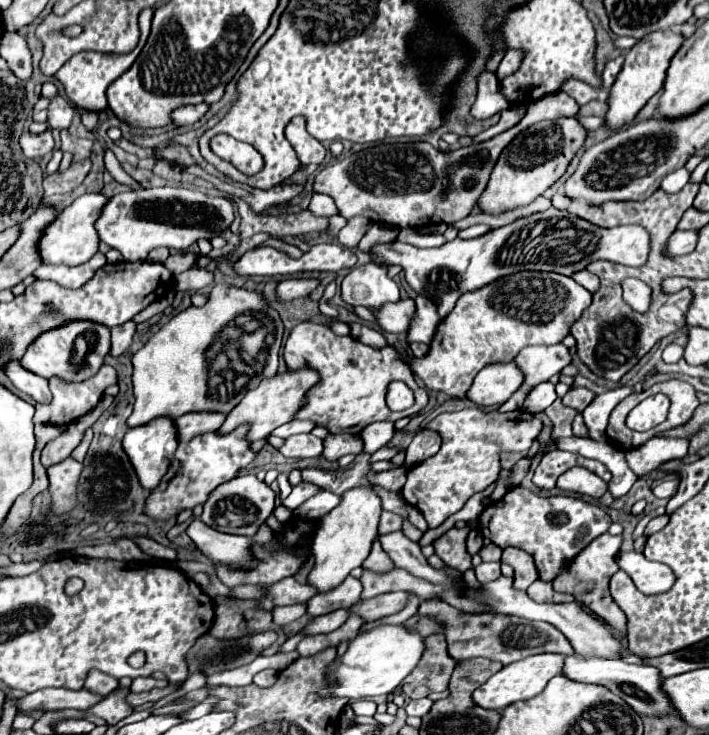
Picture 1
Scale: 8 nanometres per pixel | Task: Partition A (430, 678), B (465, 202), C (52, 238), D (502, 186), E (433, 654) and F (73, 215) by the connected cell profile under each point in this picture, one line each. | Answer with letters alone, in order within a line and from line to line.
A E
B
C F
D

